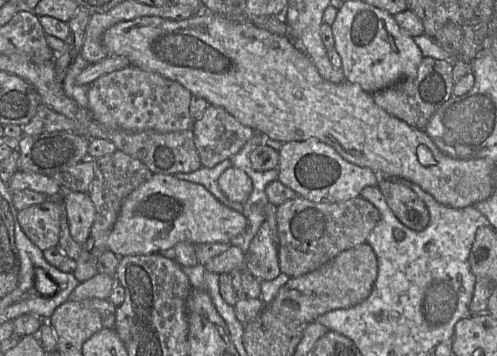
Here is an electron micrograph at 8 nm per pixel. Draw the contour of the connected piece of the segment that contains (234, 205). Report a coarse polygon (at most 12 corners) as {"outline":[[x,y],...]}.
{"outline":[[226,159],[213,167],[177,173],[181,180],[203,185],[221,203],[242,212],[243,203],[230,200],[218,184],[233,166]]}

